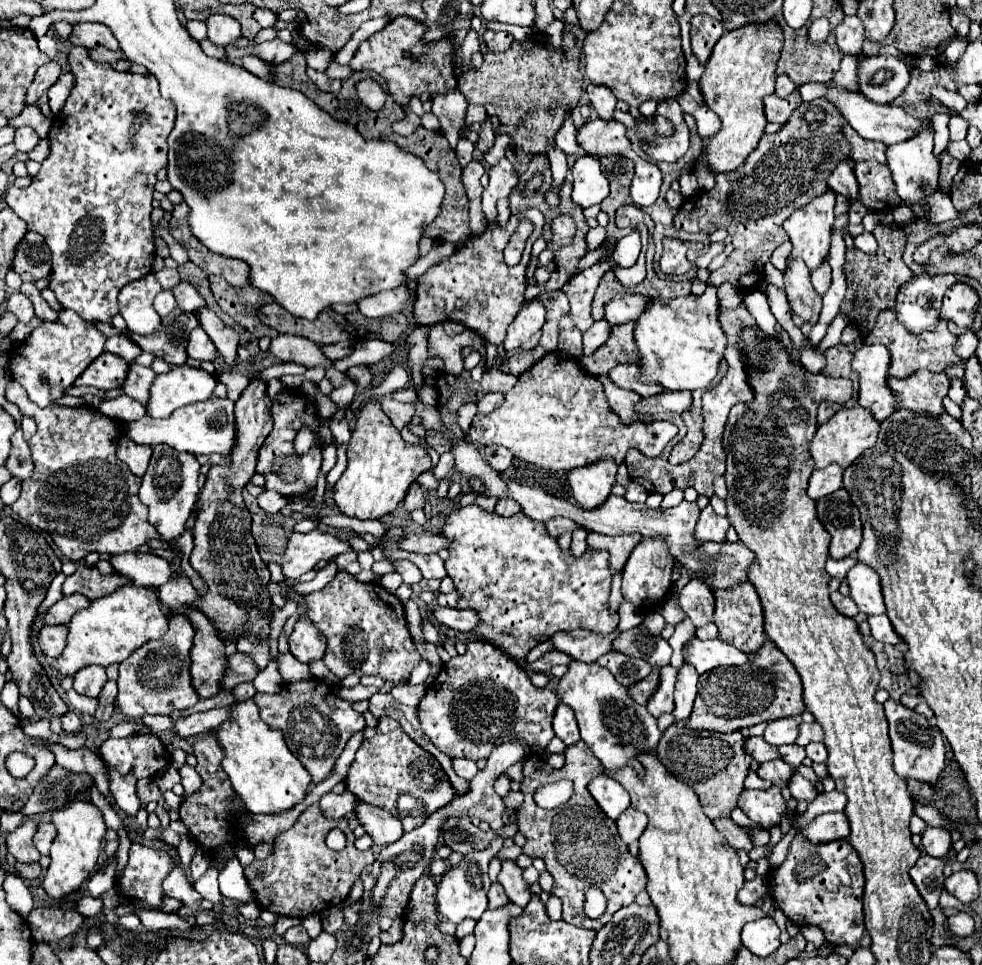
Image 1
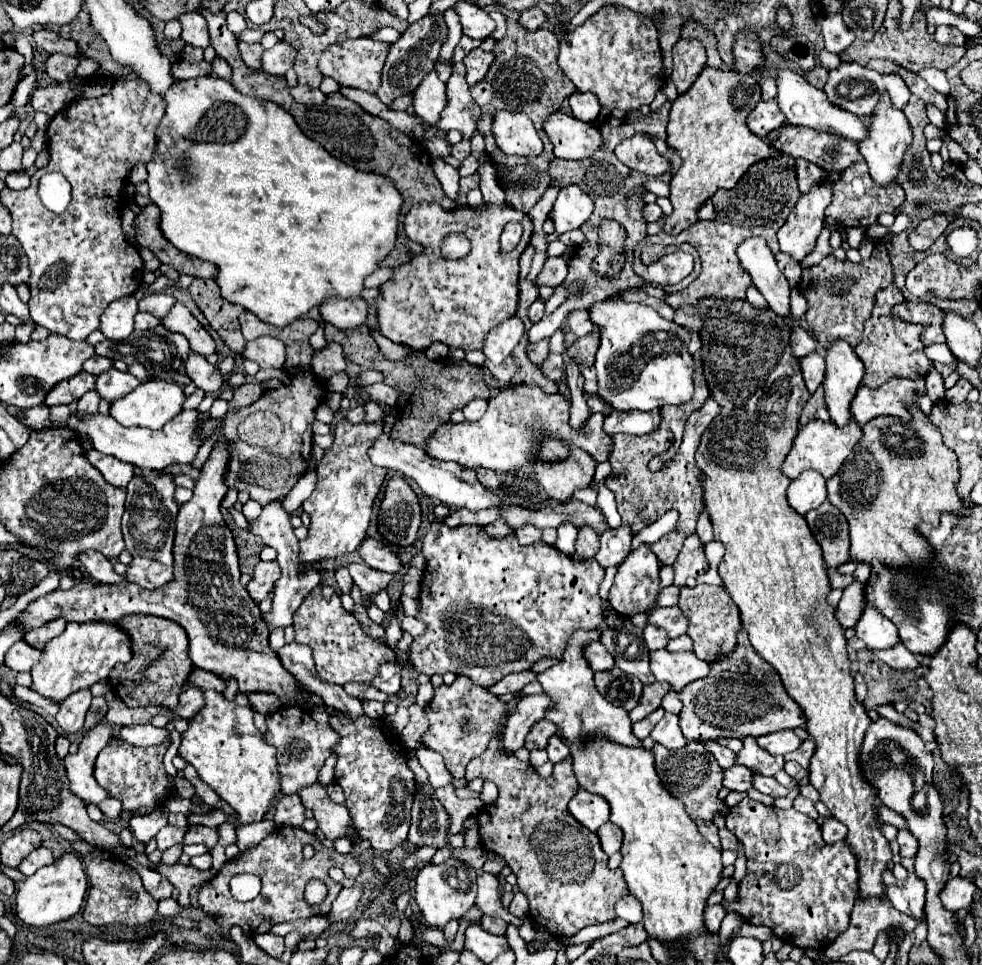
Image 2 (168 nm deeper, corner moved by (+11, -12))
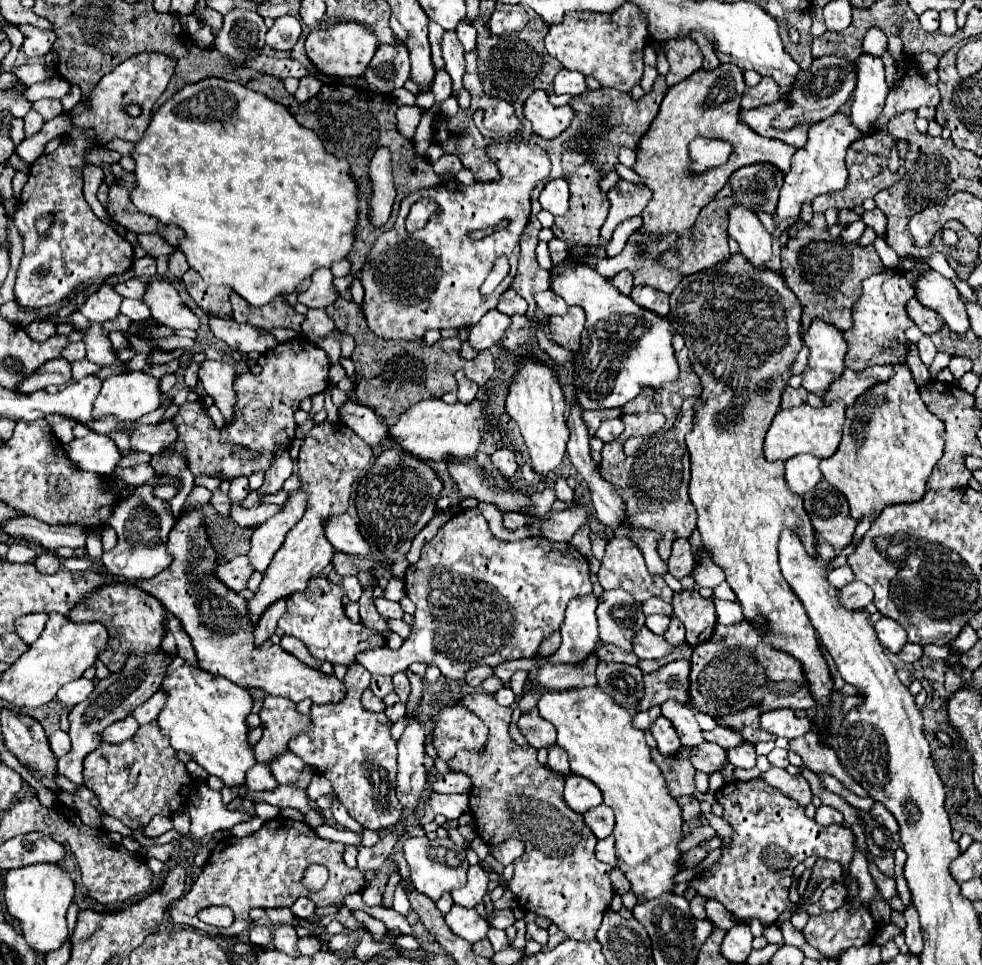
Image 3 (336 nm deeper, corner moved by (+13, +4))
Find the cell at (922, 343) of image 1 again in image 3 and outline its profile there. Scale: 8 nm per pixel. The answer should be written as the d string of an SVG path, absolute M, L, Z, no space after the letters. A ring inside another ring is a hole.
M885 270L881 274L863 280L863 294L853 308L853 328L843 332L849 344L847 368L865 370L875 364L905 364L907 360L907 338L905 330L913 326L905 312L907 300L914 296L913 287L899 270Z

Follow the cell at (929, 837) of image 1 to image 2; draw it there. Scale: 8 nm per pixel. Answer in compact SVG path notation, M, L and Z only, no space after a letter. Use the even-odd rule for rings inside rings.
M899 830L897 834L897 842L899 842L899 854L901 856L907 856L907 858L913 858L915 852L917 852L917 840L911 836L909 830Z

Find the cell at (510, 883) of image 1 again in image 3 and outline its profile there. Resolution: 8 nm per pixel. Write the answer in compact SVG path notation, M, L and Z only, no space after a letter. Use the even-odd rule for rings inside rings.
M475 864L475 866L469 866L469 872L467 872L467 884L461 888L461 890L455 890L451 892L455 904L459 906L465 906L465 908L473 908L475 904L479 904L487 892L487 884L489 884L489 876L487 872Z

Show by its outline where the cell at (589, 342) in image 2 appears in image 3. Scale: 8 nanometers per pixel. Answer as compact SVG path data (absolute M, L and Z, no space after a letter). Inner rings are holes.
M571 306L567 316L551 316L551 340L571 352L579 350L583 328L585 312L579 306Z

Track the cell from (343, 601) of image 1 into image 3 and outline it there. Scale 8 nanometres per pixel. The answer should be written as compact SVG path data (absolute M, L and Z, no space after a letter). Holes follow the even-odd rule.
M315 576L313 580L307 582L307 588L303 592L295 592L287 598L287 614L281 616L279 628L285 634L299 638L315 658L329 660L331 664L351 666L355 664L357 654L383 646L385 638L379 632L367 628L365 624L351 622L345 616L341 598L343 598L343 590L339 584L327 578Z

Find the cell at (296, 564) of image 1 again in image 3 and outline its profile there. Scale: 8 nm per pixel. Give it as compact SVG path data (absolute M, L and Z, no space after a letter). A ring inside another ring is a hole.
M239 556L231 562L221 564L221 568L217 572L219 580L223 580L235 592L243 592L247 588L247 580L251 574L253 574L253 566L247 556Z

